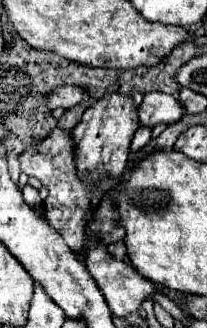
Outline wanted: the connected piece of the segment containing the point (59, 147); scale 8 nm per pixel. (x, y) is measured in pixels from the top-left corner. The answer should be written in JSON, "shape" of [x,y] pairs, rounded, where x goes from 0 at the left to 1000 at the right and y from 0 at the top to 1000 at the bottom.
{"shape":[[[290,390],[242,396],[222,421],[193,439],[155,439],[126,451],[126,463],[97,482],[106,524],[135,537],[184,543],[232,579],[232,683],[319,732],[319,744],[348,756],[348,768],[377,768],[396,744],[396,707],[406,707],[406,659],[425,646],[425,573],[367,543],[367,506],[357,506],[357,433],[338,421],[338,402],[309,402]]]}

